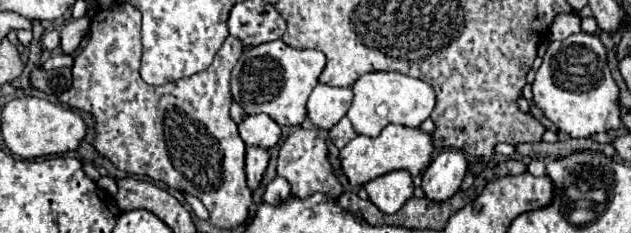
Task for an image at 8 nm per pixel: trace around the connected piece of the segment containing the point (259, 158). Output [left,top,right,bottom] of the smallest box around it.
[245,146,269,188]

